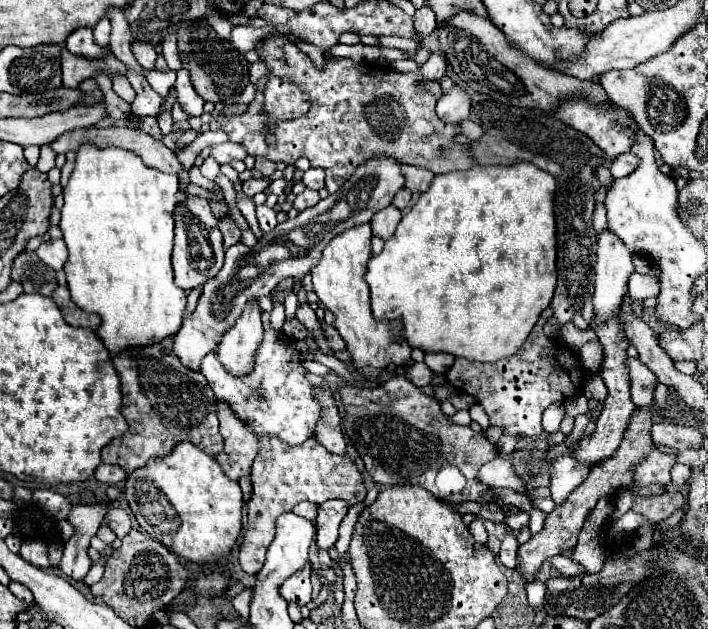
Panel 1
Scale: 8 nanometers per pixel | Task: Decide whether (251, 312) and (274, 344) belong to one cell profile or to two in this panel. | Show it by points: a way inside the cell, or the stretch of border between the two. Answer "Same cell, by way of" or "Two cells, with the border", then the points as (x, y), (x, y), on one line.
Two cells, with the border (224, 368), (234, 377), (245, 377), (251, 373), (255, 365), (255, 354), (262, 344), (263, 334), (265, 333), (261, 313)

